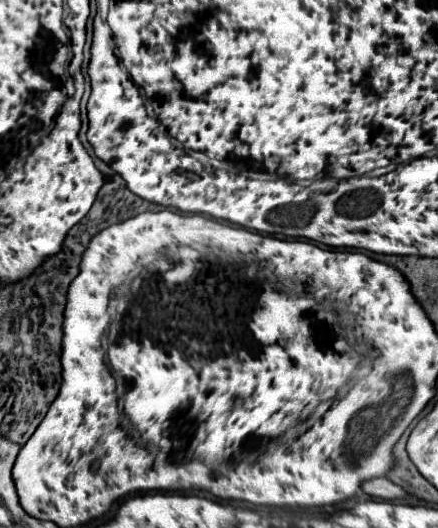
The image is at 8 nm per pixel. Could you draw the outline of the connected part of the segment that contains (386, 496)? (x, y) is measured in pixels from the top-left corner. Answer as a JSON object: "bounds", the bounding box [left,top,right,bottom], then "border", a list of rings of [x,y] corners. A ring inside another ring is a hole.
{"bounds":[361,478,405,500],"border":[[[373,478],[365,484],[361,484],[361,492],[369,494],[369,496],[377,496],[383,500],[395,500],[395,498],[405,498],[405,490],[399,488],[397,484],[393,484],[391,480],[385,478]]]}

